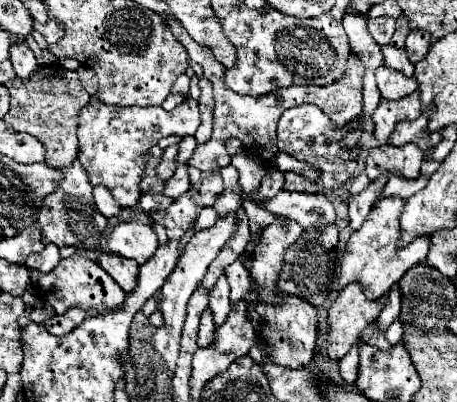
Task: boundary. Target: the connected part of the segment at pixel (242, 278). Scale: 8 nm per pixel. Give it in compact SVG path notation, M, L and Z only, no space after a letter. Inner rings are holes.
M238 258L234 260L226 270L224 270L230 286L232 286L232 302L238 302L240 298L246 298L250 294L250 280L248 280L248 270L244 268L244 262Z

